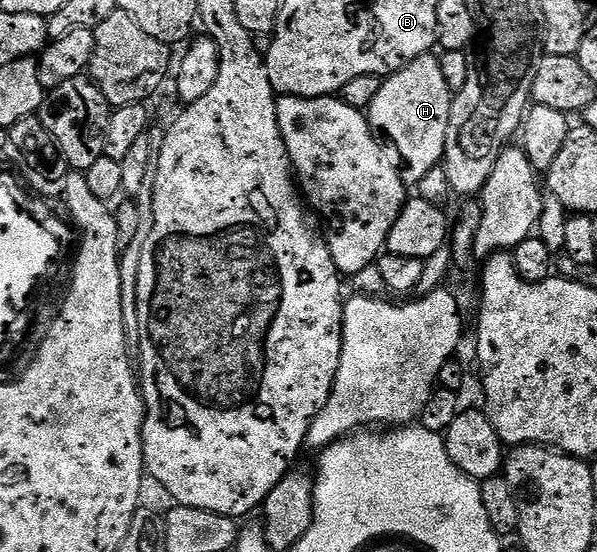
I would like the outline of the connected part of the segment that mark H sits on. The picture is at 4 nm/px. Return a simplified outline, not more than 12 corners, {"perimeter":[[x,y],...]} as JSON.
{"perimeter":[[422,55],[382,79],[371,128],[407,184],[443,162],[452,93]]}

